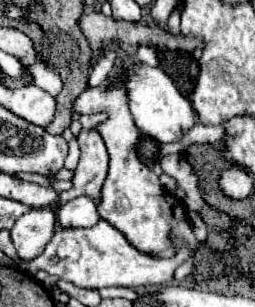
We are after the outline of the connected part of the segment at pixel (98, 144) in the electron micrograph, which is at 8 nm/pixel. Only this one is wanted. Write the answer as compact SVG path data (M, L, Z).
M81 130L77 136L79 148L81 148L81 158L79 166L75 170L75 188L73 192L61 192L59 202L65 204L67 200L73 200L75 196L91 196L95 202L101 194L103 178L107 176L107 148L103 144L103 138L99 136L97 130Z

